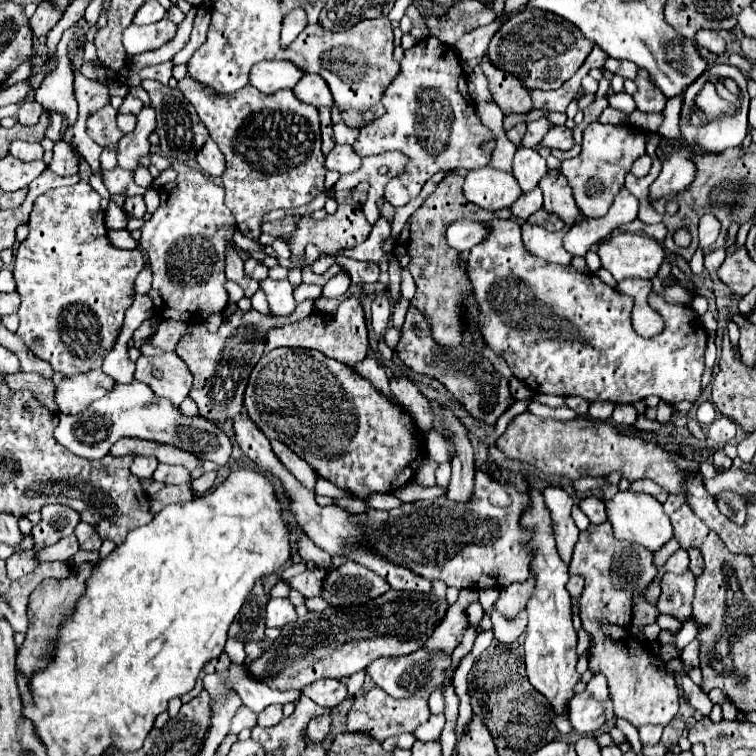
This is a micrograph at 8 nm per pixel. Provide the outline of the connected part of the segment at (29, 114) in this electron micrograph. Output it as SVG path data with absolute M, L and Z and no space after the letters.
M26 100L18 110L18 122L24 126L34 126L40 118L40 112L42 112L42 106L38 102Z

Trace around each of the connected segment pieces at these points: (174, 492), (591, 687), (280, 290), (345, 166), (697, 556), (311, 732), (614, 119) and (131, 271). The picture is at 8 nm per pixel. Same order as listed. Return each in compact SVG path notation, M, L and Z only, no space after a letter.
M180 484L180 486L164 486L152 500L150 500L150 512L156 514L162 508L166 508L172 502L188 502L192 500L194 494L190 492L188 484Z
M594 674L592 680L588 682L586 690L606 706L606 723L611 721L614 718L614 712L612 712L612 698L610 698L610 690L606 686L606 678L602 674Z
M264 278L260 280L260 288L264 290L268 302L270 302L270 308L272 308L272 314L276 316L288 316L294 308L296 308L296 302L294 302L294 288L288 280L272 280L272 278Z
M336 144L332 152L326 154L324 158L324 168L326 170L336 170L338 174L350 174L360 168L362 158L352 150L352 146L346 144Z
M690 548L688 550L688 556L690 556L690 572L694 576L700 576L704 569L704 562L702 562L702 554L698 548Z
M330 714L314 716L314 718L308 722L308 736L310 736L314 742L322 742L322 740L328 736L330 726L332 726L332 716L330 716Z
M606 108L600 118L598 118L602 124L628 124L628 116L620 110L614 110L614 108Z
M80 162L80 182L74 184L74 186L66 186L66 188L54 188L54 190L48 190L44 192L40 198L36 198L34 202L34 208L32 208L32 214L30 214L30 222L28 222L28 228L30 228L30 234L28 238L18 246L18 252L16 252L16 260L14 260L14 280L16 280L16 290L22 298L22 304L20 304L20 310L18 310L18 318L20 318L20 326L18 326L18 336L26 342L26 346L42 360L50 362L52 370L54 372L60 372L62 376L74 376L74 374L80 374L80 372L88 372L88 370L94 370L94 368L100 368L102 366L102 360L104 356L114 348L116 344L116 338L120 334L120 328L124 324L124 312L130 308L132 304L132 290L134 290L134 278L138 276L138 272L144 268L144 256L138 248L134 250L122 250L122 248L114 248L106 236L106 224L104 224L104 212L100 208L100 194L94 192L90 186L88 186L88 176L92 174L88 162Z

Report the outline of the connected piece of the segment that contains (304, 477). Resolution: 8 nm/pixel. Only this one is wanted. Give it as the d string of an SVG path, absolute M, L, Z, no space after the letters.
M272 442L272 450L274 454L280 458L280 462L304 484L308 486L310 490L314 488L314 482L316 482L316 472L308 466L308 462L304 462L300 456L296 456L288 446L284 446L282 442Z

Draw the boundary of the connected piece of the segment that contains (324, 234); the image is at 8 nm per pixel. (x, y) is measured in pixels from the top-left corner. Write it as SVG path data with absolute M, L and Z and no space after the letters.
M340 204L338 210L324 220L302 216L296 230L296 242L292 242L290 250L294 256L300 256L306 244L316 244L320 252L336 254L364 242L370 230L372 226L366 222L362 208Z

